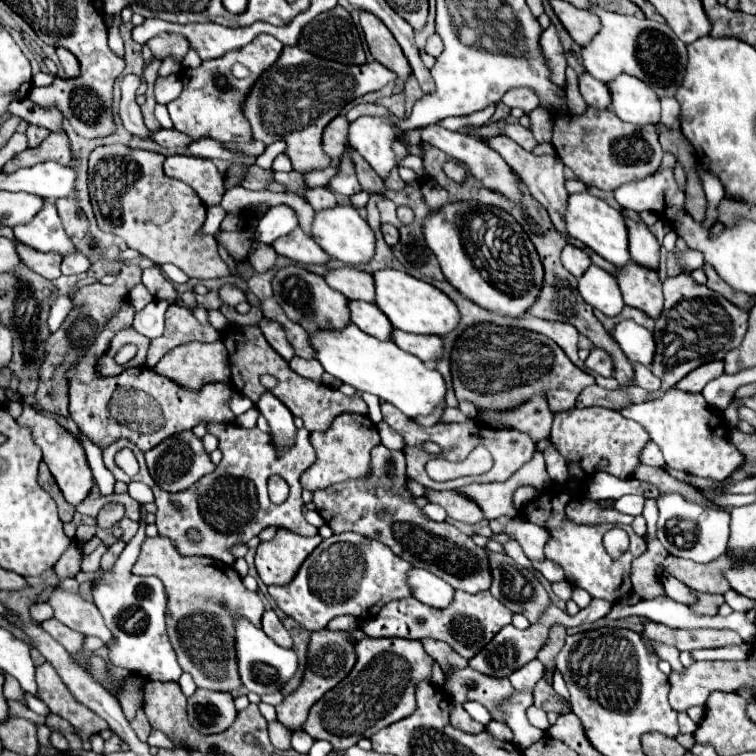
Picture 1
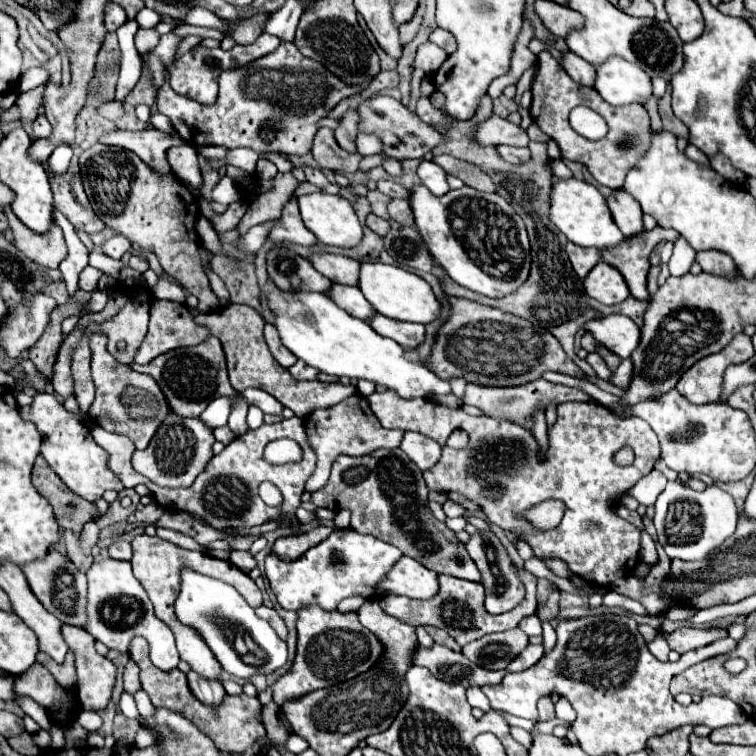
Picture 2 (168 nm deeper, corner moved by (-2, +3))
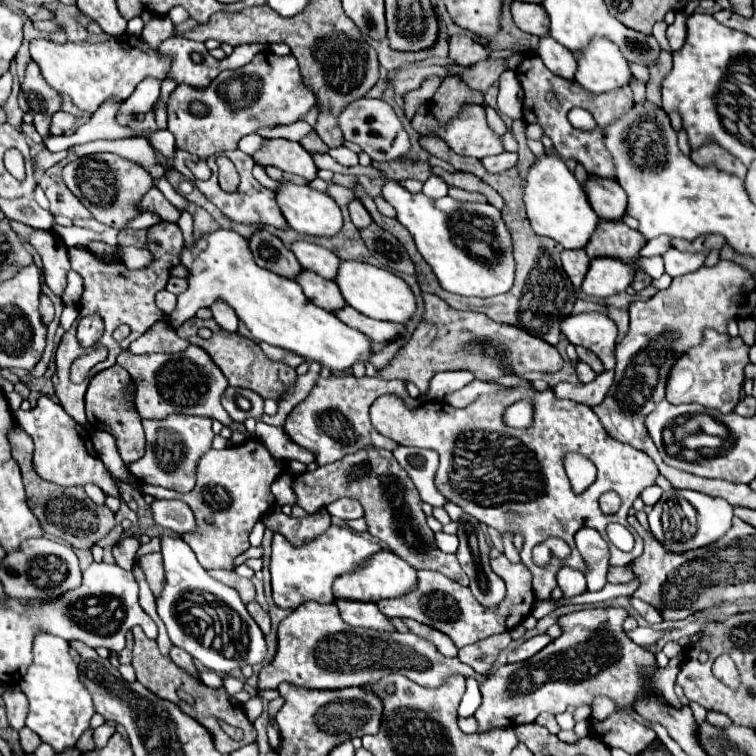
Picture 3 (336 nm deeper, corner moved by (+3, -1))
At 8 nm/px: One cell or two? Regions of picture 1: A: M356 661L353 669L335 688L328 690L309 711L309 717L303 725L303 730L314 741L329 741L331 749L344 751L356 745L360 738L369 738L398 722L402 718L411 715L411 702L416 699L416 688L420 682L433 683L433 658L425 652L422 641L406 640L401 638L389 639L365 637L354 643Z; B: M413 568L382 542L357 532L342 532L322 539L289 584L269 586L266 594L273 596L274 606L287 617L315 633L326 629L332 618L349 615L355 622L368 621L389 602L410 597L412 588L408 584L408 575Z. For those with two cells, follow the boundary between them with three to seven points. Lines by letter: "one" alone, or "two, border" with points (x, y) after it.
A: one
B: one

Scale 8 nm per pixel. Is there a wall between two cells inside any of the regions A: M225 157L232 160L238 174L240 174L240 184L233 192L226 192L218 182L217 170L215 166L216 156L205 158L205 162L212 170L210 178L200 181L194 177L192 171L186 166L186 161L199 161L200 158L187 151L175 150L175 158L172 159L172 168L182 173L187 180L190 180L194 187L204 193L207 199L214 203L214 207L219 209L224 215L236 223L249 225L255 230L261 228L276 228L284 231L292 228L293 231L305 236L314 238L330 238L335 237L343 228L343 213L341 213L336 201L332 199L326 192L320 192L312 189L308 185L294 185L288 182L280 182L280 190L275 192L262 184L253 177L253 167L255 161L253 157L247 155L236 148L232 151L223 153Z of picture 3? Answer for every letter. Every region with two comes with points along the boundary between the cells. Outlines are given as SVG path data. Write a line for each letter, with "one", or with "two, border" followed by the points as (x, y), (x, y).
A: two, border (275, 192), (275, 199), (281, 210), (281, 215), (289, 227)

